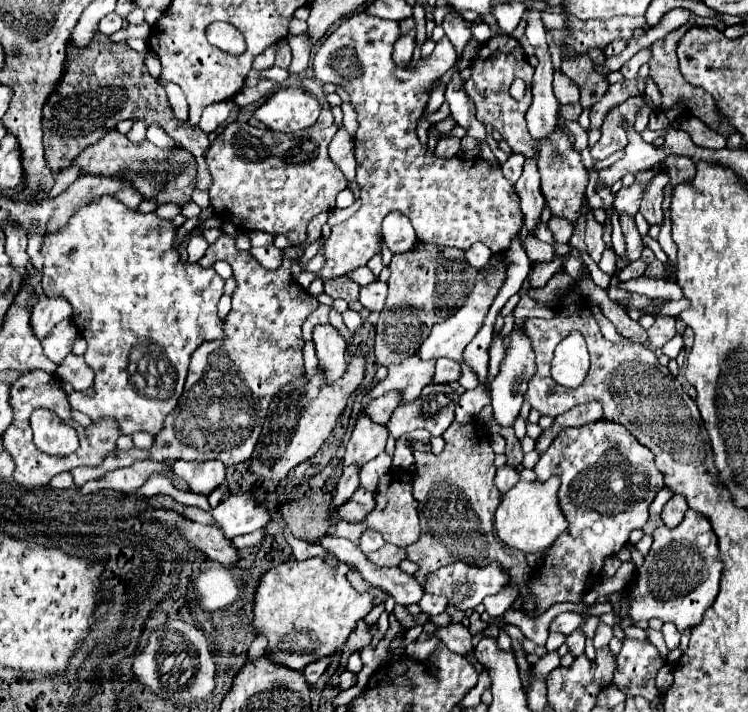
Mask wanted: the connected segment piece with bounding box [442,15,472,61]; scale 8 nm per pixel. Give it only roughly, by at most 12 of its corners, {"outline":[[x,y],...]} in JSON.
{"outline":[[458,15],[442,21],[446,37],[456,47],[460,61],[472,31]]}

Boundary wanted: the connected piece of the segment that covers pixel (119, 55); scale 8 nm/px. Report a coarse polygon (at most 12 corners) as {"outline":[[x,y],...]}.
{"outline":[[96,33],[44,105],[52,173],[124,119],[160,125],[210,187],[208,135],[178,123],[144,53]]}

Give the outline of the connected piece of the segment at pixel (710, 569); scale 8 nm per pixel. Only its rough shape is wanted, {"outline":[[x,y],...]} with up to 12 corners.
{"outline":[[692,509],[658,527],[628,583],[628,615],[680,633],[718,595],[722,561]]}

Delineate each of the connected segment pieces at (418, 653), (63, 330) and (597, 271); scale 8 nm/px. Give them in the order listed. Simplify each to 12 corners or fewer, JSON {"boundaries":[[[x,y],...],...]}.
{"boundaries":[[[438,637],[414,641],[405,653],[416,661],[428,659],[440,643]],[[64,319],[42,341],[44,355],[60,363],[79,331]],[[580,251],[590,270],[594,283],[602,289],[608,287],[610,279],[591,257]]]}

